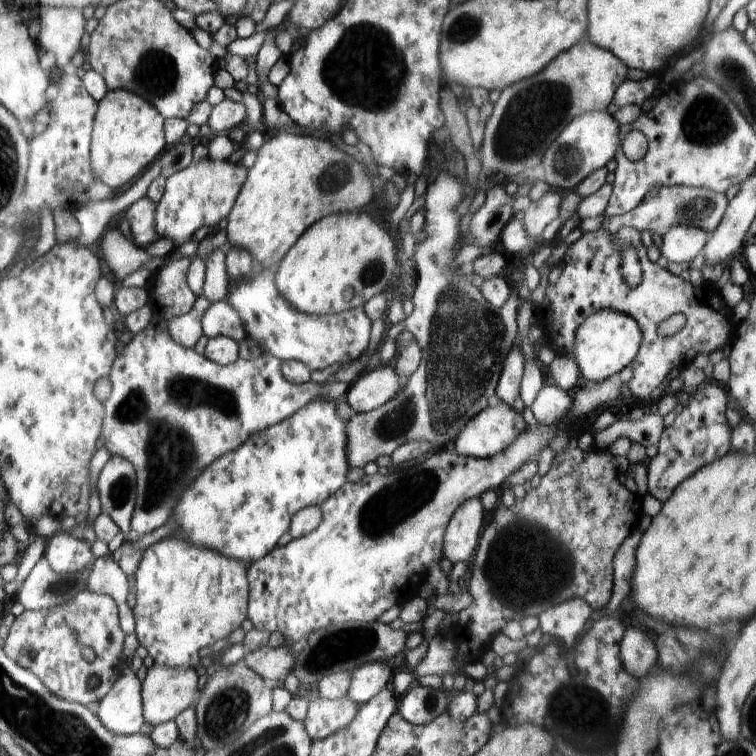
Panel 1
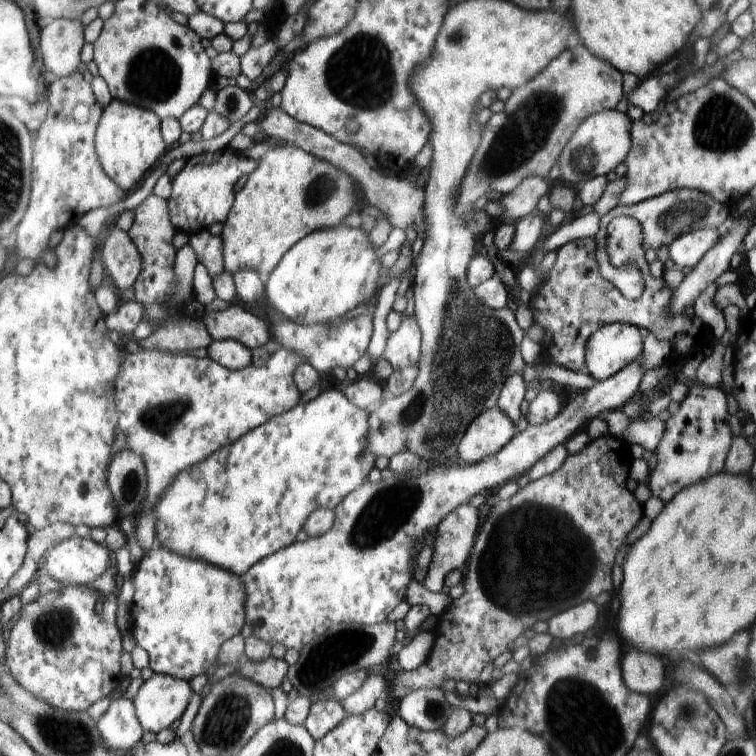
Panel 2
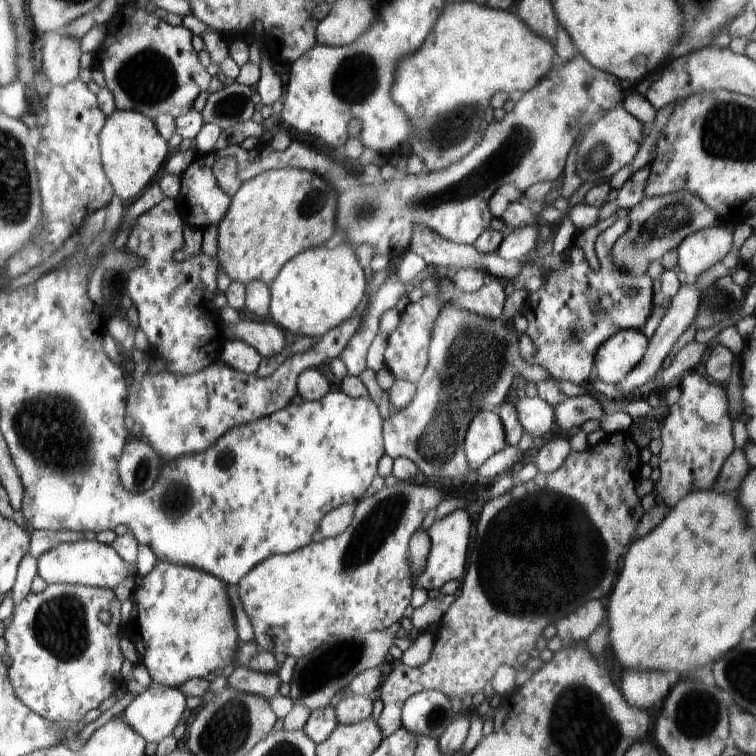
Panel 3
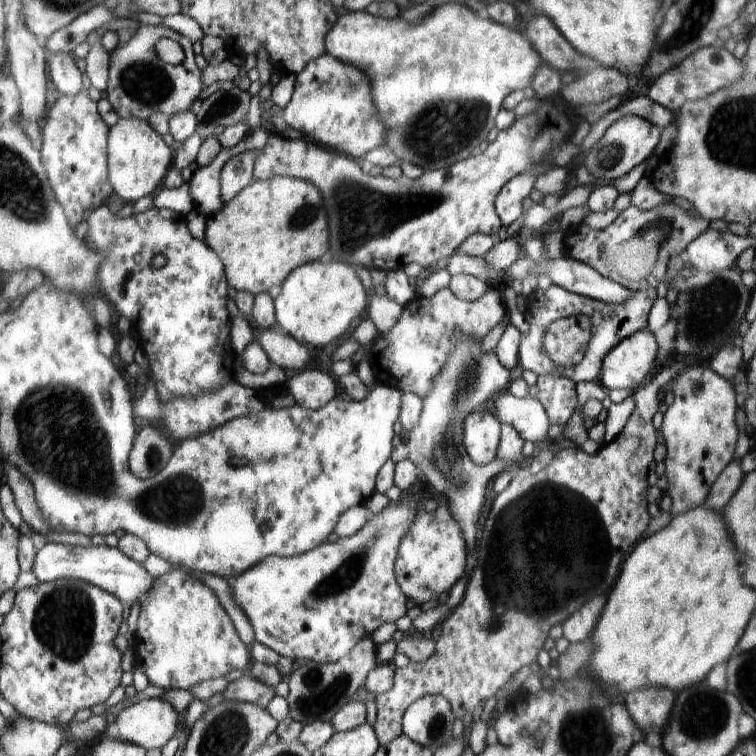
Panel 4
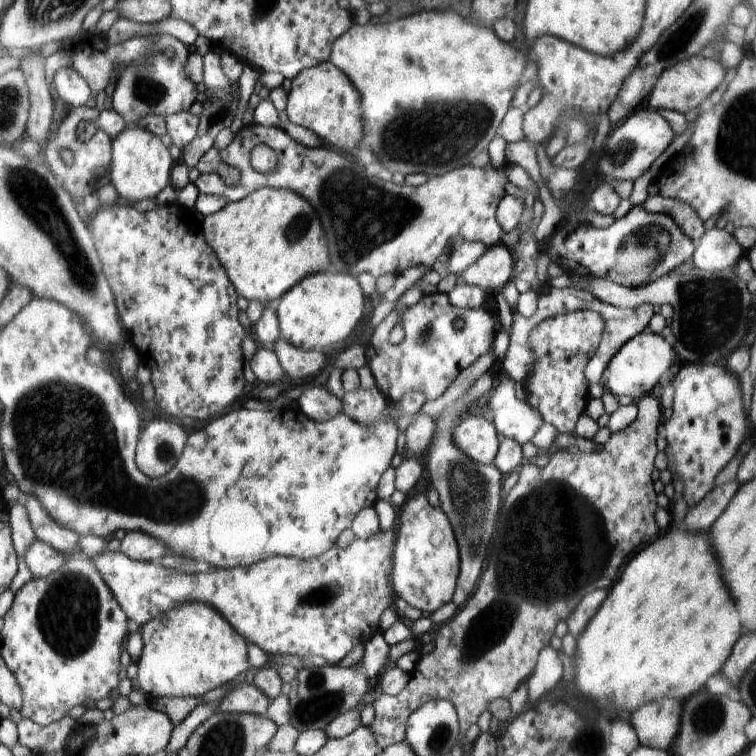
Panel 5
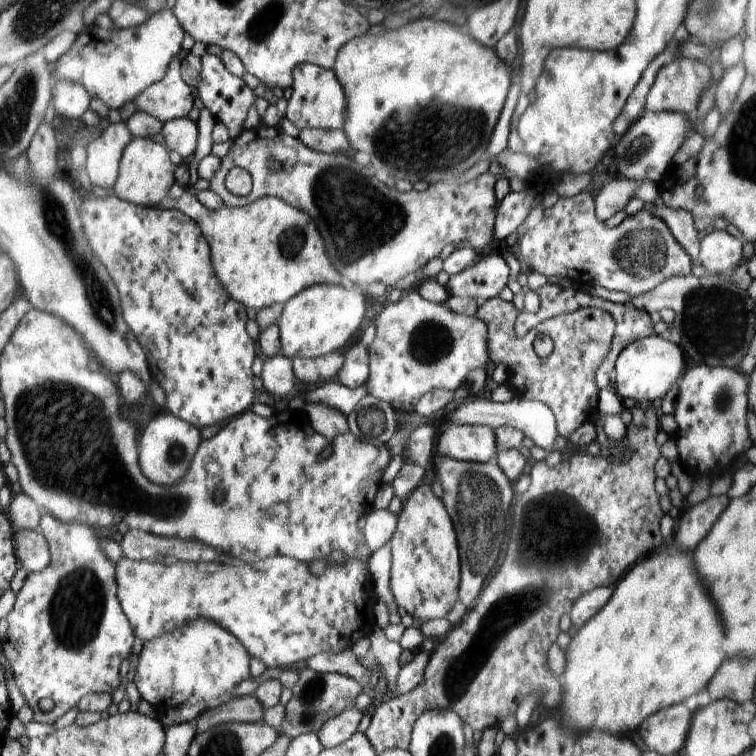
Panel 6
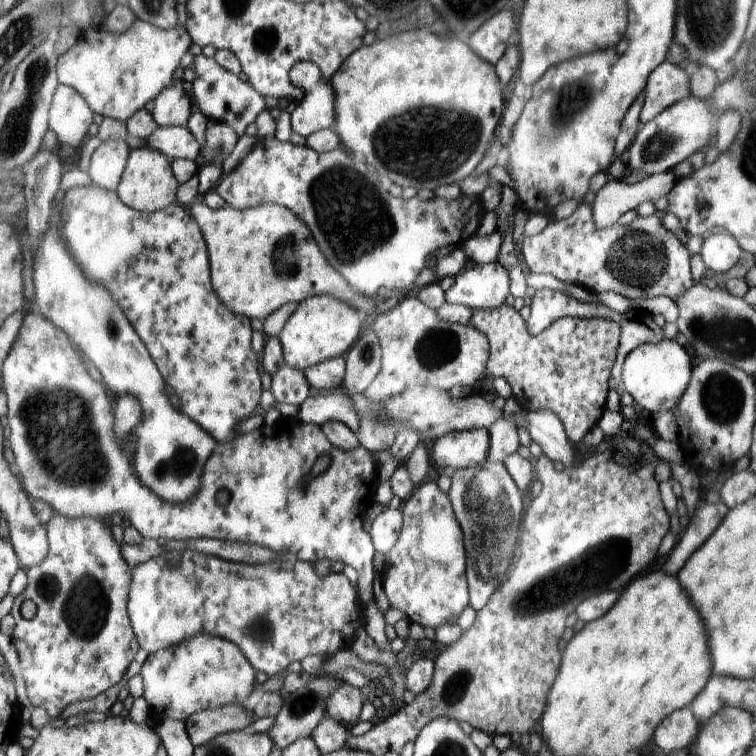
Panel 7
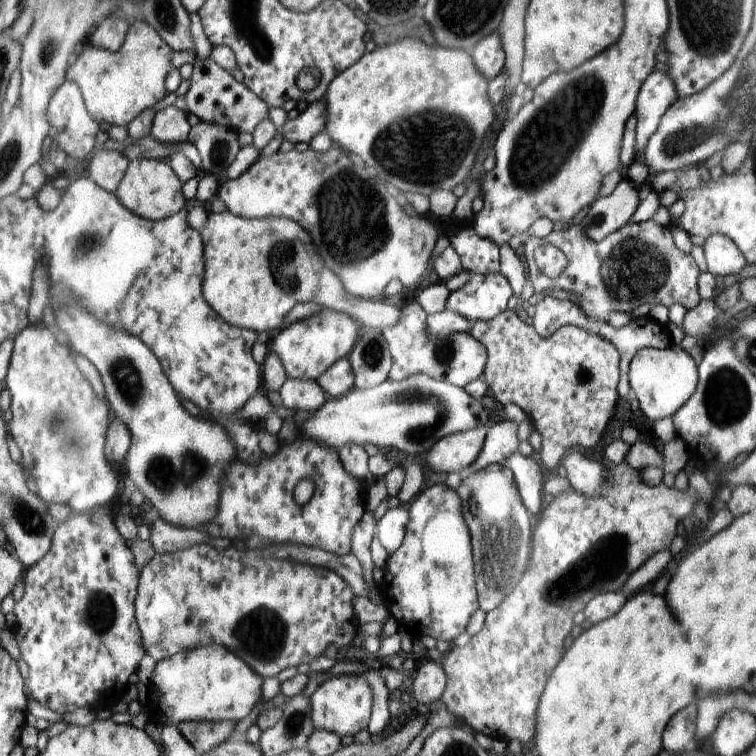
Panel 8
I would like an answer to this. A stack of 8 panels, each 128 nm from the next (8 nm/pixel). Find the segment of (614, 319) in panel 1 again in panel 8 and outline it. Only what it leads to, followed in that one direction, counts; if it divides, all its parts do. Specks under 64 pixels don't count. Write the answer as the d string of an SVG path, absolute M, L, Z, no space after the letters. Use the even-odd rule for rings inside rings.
M670 343L663 349L644 347L635 354L630 366L630 385L642 412L656 422L672 417L698 388L699 369L692 357L680 345Z

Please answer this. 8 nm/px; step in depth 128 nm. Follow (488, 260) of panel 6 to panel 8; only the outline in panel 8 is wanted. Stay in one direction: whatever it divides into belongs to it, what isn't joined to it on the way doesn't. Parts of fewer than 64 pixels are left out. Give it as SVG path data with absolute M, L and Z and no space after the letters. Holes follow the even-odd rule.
M472 273L468 283L450 292L445 308L461 314L472 323L489 321L506 310L510 296L510 283L502 273Z

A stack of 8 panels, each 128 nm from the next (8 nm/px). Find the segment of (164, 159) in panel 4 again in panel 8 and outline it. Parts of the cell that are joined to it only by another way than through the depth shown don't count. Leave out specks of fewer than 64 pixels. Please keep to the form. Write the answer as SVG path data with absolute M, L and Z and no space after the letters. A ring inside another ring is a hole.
M143 158L128 163L115 194L128 210L142 218L159 221L171 217L184 208L186 202L184 202L182 191L182 180L175 173L175 170L166 164L166 161Z

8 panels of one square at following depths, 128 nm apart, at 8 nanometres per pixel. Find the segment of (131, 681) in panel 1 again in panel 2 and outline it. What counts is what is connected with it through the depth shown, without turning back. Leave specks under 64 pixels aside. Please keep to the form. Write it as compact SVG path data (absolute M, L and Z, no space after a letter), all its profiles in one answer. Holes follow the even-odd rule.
M125 697L111 701L108 710L102 714L97 724L107 747L116 755L132 753L144 734L136 714L134 700Z

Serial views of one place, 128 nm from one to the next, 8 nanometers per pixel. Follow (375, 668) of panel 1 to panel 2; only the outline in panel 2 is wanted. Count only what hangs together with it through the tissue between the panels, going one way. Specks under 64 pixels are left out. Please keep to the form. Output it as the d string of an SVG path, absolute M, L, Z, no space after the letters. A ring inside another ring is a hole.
M368 672L364 684L356 692L346 697L341 704L348 715L364 714L367 710L374 709L376 700L387 688L388 684L380 675Z

